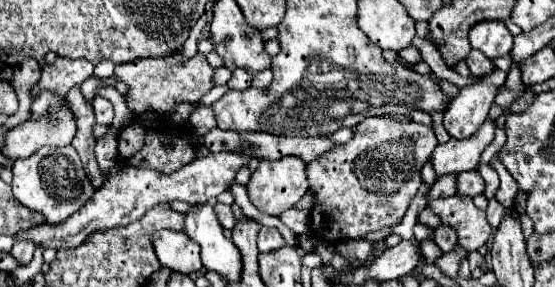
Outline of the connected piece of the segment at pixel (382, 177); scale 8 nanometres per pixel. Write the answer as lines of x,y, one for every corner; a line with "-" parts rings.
370,117
356,125
352,141
336,145
308,163
308,181
314,193
310,233
320,241
334,243
338,239
364,239
370,231
398,225
422,183
420,169
428,163
436,145
434,129
418,123

